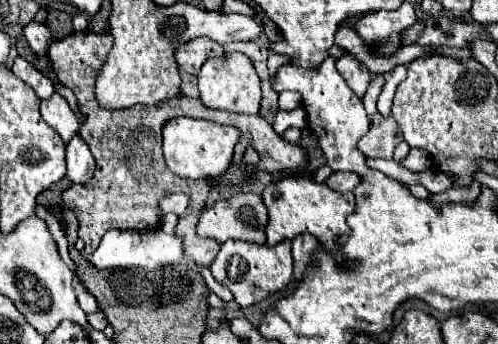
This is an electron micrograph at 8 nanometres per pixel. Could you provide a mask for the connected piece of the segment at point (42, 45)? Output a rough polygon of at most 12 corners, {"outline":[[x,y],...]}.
{"outline":[[25,24],[23,36],[35,54],[47,54],[51,32],[45,24]]}

